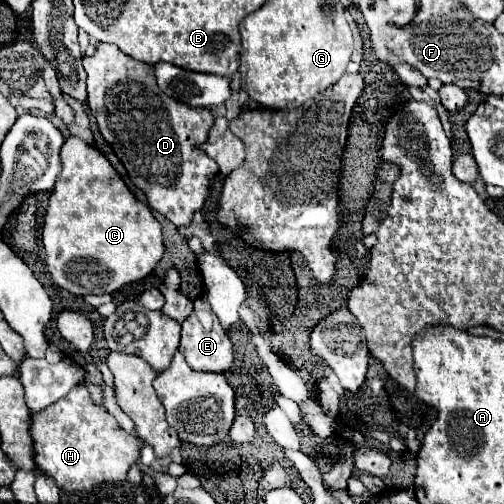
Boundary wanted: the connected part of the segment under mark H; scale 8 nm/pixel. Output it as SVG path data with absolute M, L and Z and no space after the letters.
M79 384L67 396L57 400L57 404L51 404L45 412L41 412L41 416L33 416L33 440L35 440L37 462L41 470L53 476L59 488L67 492L83 492L83 494L91 494L99 490L101 496L109 496L115 486L127 480L127 472L137 462L141 450L141 442L129 432L125 432L103 406L97 406L91 400L87 386L83 384Z

